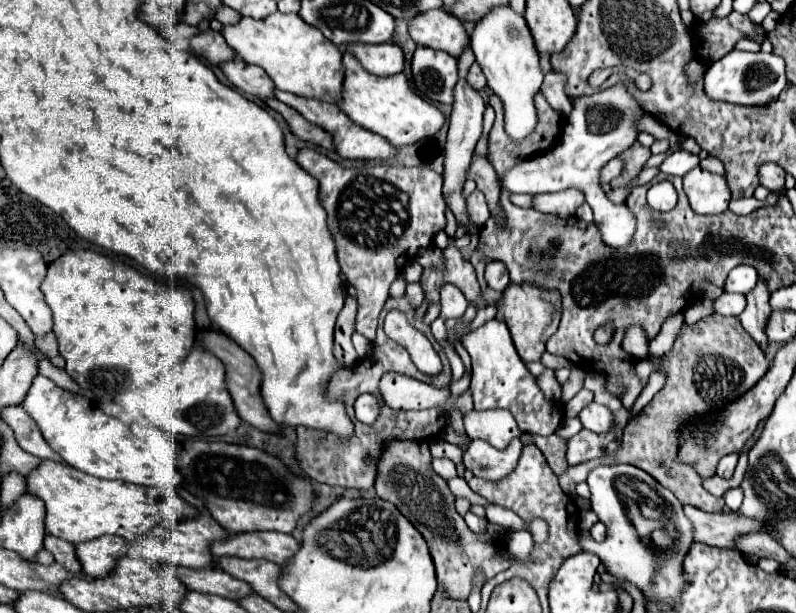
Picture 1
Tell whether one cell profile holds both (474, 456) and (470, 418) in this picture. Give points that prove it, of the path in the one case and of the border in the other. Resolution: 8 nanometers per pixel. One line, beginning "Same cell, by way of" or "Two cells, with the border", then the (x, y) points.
Two cells, with the border (472, 440), (485, 440), (486, 442), (489, 442), (492, 446), (494, 446), (494, 448), (504, 449), (514, 438), (520, 437)

